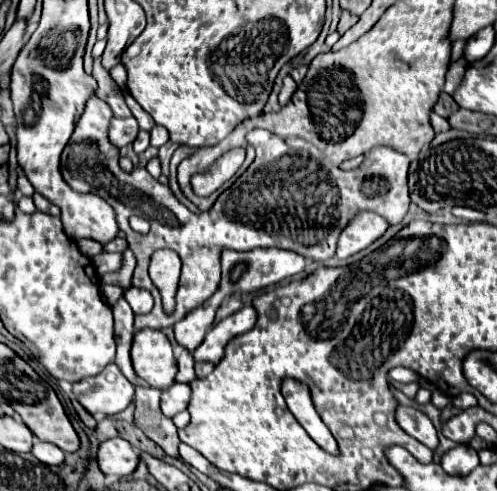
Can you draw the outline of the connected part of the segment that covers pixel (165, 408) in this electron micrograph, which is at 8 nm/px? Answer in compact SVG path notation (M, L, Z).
M174 384L168 390L162 392L162 400L160 400L160 408L164 416L174 416L182 410L186 410L190 400L190 386L188 384Z

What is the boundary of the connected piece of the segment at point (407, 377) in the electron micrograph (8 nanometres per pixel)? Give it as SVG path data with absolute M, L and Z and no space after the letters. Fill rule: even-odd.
M397 367L389 371L389 377L396 382L413 382L418 381L419 375L409 368Z

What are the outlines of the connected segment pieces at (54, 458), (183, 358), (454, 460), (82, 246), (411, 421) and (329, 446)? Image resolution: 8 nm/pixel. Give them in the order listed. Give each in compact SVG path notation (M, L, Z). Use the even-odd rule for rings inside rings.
M36 442L32 448L32 454L48 466L60 466L64 462L64 452L58 446L48 442Z
M176 344L174 346L174 356L178 360L178 374L176 374L176 382L190 382L196 378L194 374L194 356L190 354L190 350L184 350L184 346Z
M460 444L452 450L448 450L442 460L440 460L442 468L448 472L448 474L468 474L470 470L474 470L480 462L478 462L478 454L476 450Z
M82 238L76 240L76 244L78 244L80 251L90 258L99 254L102 250L102 244L96 244L92 239Z
M398 406L396 408L396 422L398 426L410 434L412 438L416 438L418 442L426 444L430 450L436 450L438 446L438 436L436 436L436 428L432 426L432 422L428 420L426 414L422 414L416 408L408 408L408 406Z
M284 380L282 384L282 396L286 398L286 404L294 418L300 422L300 426L308 432L308 436L328 454L338 454L338 444L326 424L320 420L318 412L312 406L310 392L304 384L294 380Z

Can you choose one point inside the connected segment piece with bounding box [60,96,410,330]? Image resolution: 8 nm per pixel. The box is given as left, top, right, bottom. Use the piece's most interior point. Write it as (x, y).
(299, 201)

